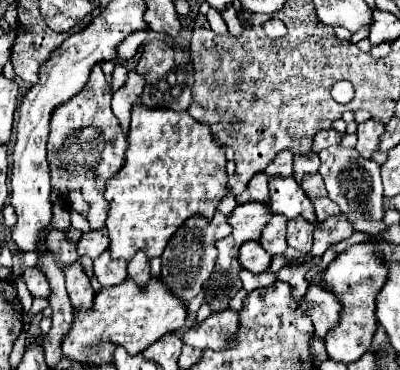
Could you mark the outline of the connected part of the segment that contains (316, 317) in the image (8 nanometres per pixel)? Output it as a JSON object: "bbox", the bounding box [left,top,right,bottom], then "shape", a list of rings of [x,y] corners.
{"bbox":[307,285,343,339],"shape":[[[311,285],[307,297],[309,297],[309,303],[311,303],[309,315],[311,315],[311,319],[313,319],[315,335],[317,335],[319,339],[325,339],[325,333],[327,333],[331,327],[337,327],[343,305],[339,303],[339,299],[337,299],[331,291],[325,291],[325,289],[319,287],[319,285]]]}

